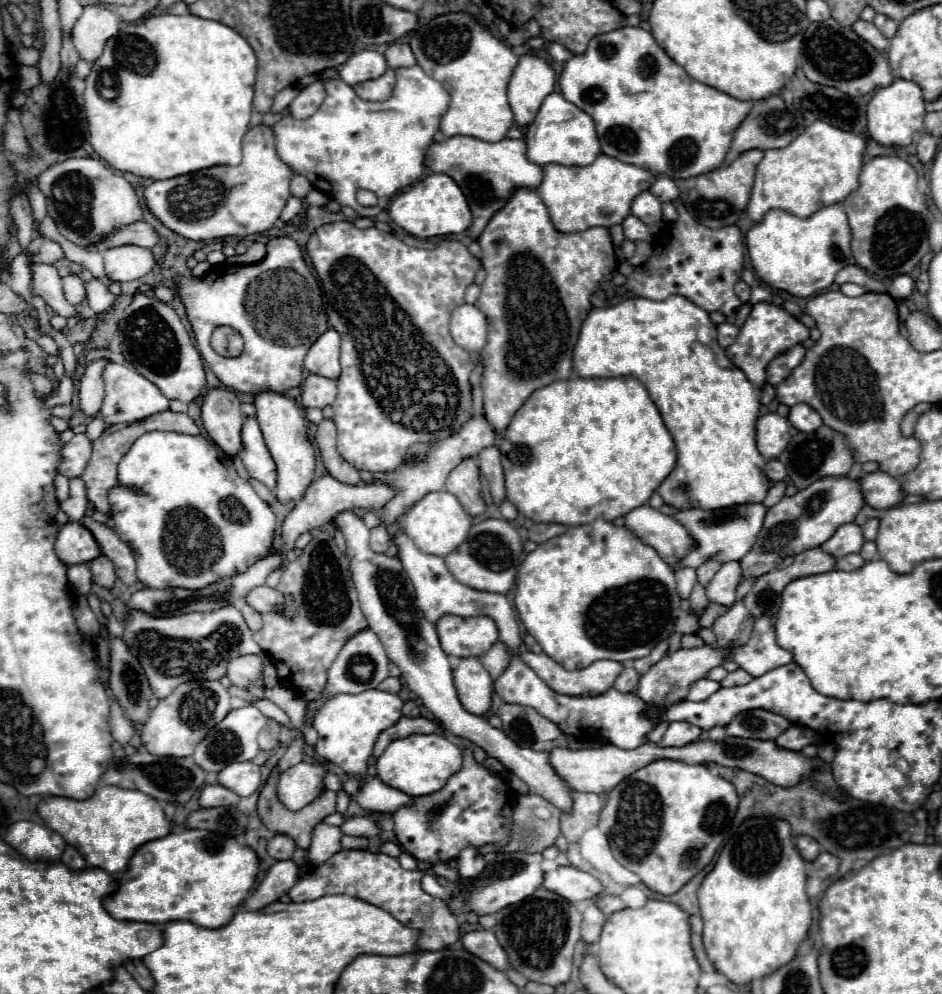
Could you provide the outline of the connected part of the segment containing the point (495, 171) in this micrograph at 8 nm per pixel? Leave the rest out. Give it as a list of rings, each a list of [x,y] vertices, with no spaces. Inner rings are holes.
[[[450,137],[444,143],[434,143],[430,147],[426,167],[434,173],[452,177],[464,191],[472,211],[472,239],[478,239],[492,215],[510,201],[516,189],[536,189],[542,183],[542,167],[528,161],[524,139],[502,139],[488,143],[476,137]]]

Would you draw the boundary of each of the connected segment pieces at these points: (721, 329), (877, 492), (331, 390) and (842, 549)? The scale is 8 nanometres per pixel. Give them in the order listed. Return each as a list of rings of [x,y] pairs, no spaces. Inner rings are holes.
[[[720,323],[718,325],[718,343],[722,347],[730,347],[730,343],[734,343],[736,337],[738,337],[738,327],[734,323]]]
[[[884,471],[864,475],[860,479],[860,485],[862,485],[866,503],[874,509],[890,509],[890,507],[900,505],[904,499],[904,491],[898,479]]]
[[[308,375],[302,383],[302,405],[304,407],[320,407],[332,405],[336,399],[336,381],[320,375]]]
[[[846,523],[836,529],[836,533],[822,545],[822,549],[840,559],[848,553],[860,553],[862,545],[864,545],[862,527],[856,523]]]

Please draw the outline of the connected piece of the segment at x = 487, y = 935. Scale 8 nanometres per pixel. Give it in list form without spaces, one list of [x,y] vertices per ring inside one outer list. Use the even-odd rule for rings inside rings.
[[[486,929],[470,931],[462,937],[462,945],[464,945],[466,951],[470,951],[472,955],[480,957],[482,961],[490,963],[496,969],[504,971],[508,967],[506,951],[502,949],[502,945],[498,943],[498,939],[492,931],[486,931]]]

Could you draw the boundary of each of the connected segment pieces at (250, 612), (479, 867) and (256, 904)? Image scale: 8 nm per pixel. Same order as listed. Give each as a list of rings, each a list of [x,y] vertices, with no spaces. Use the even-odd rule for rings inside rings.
[[[242,605],[240,611],[242,611],[242,615],[244,615],[244,619],[252,631],[258,631],[262,627],[262,615],[258,611],[254,611],[250,605]]]
[[[466,847],[466,851],[458,855],[458,871],[464,879],[478,879],[484,873],[484,867],[486,867],[486,861],[472,847]]]
[[[278,861],[272,865],[258,889],[244,901],[246,911],[260,911],[276,903],[298,881],[298,865],[294,861]]]

